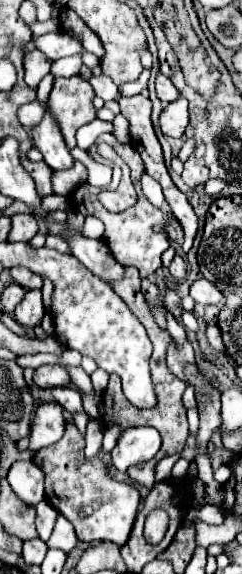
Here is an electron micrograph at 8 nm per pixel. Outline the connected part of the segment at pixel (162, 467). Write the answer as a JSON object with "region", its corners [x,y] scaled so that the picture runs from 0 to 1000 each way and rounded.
{"region":[[[731,789],[711,796],[698,794],[665,800],[665,803],[649,807],[649,814],[640,814],[640,831],[649,831],[649,838],[690,838],[707,834],[711,814],[744,796],[744,789]]]}

